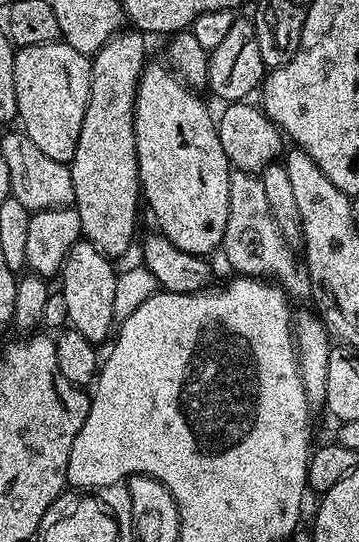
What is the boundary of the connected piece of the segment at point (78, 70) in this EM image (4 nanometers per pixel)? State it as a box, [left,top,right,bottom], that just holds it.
[16,41,91,164]

